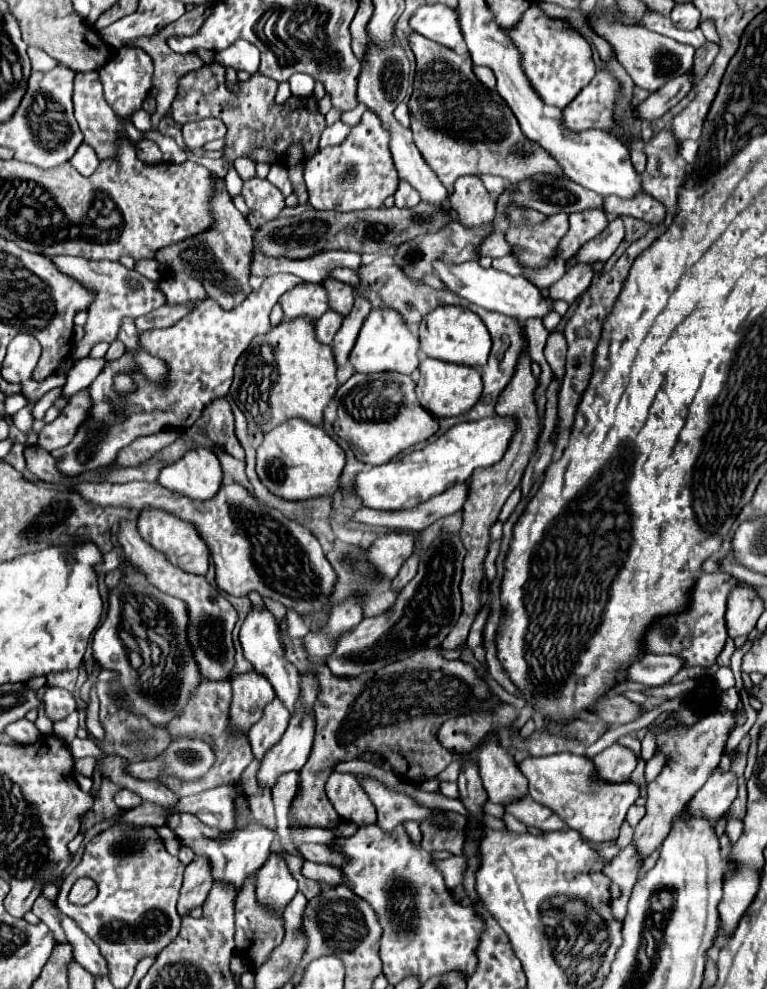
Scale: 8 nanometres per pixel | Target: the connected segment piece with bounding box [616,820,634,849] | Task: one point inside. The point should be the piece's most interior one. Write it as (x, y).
(626, 831)

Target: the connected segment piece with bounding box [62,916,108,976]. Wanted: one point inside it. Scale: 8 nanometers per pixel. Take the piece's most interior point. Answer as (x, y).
(86, 952)

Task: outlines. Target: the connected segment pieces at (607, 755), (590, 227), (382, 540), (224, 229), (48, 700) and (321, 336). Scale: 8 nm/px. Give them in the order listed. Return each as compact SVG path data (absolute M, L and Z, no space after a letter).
M612 744L606 750L602 750L600 754L596 754L592 758L592 764L596 768L596 776L602 782L618 784L618 782L626 782L630 778L632 770L638 764L638 758L632 754L632 750L628 750L620 744Z
M590 208L580 214L572 214L570 216L570 230L564 236L564 242L560 242L558 256L568 260L572 254L576 254L580 250L580 246L584 246L584 242L588 242L596 234L600 234L600 230L604 230L606 224L608 224L606 214L598 208Z
M384 534L368 548L370 562L380 570L382 578L394 578L406 558L414 552L414 542L408 534Z
M216 178L216 202L212 202L212 210L216 210L216 226L212 226L208 234L200 234L176 246L166 246L160 254L156 254L156 260L168 270L184 272L196 278L202 282L212 300L216 300L224 310L232 310L252 292L248 280L254 240L248 222L244 222L244 216L232 204L232 198L224 188L224 180L220 178Z
M48 688L44 692L44 704L46 704L46 716L56 722L56 720L62 720L66 718L70 712L76 710L76 702L72 698L72 694L64 688Z
M328 310L320 320L316 320L316 338L322 344L330 344L334 340L334 334L342 326L342 320L344 320L342 314L338 314L334 310Z

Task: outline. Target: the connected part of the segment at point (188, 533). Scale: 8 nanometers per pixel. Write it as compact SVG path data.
M144 506L140 510L140 520L138 520L138 530L144 536L144 540L148 540L152 546L156 546L156 550L164 550L164 554L168 556L168 560L172 560L172 564L180 566L186 572L192 574L206 574L208 572L208 562L210 562L210 550L208 544L204 542L204 538L200 536L198 528L186 520L182 520L180 516L166 512L162 508L154 508L154 506Z

